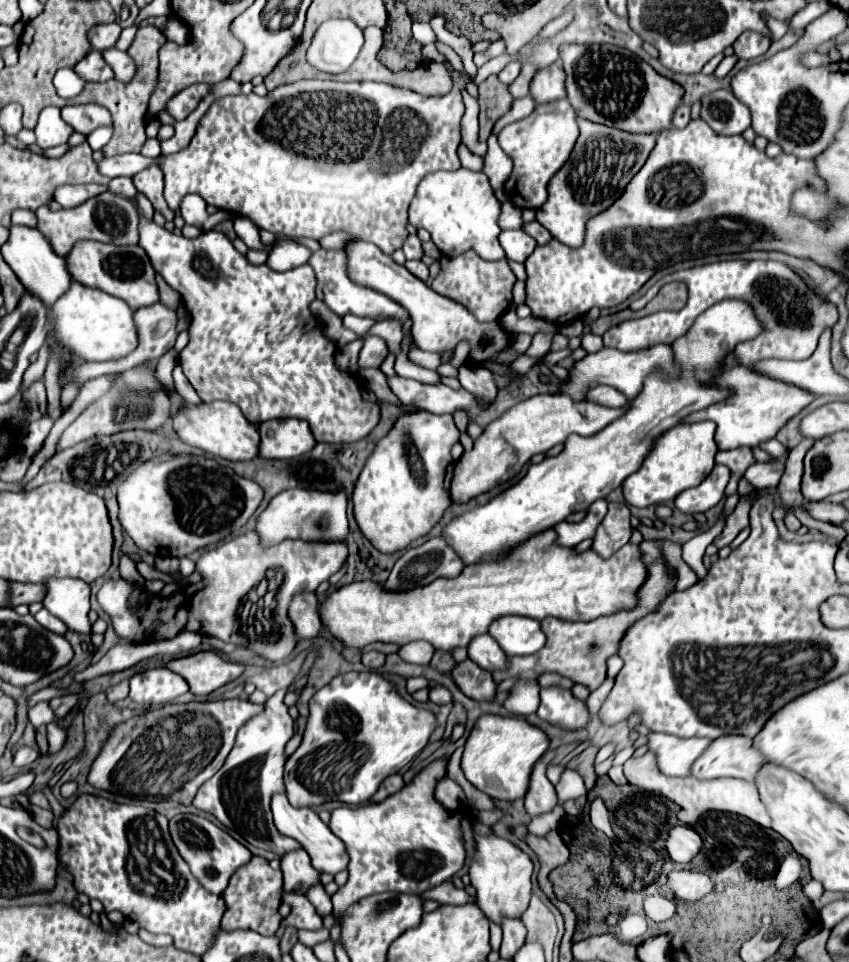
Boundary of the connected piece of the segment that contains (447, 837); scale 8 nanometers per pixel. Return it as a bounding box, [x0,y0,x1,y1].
[330,760,464,926]

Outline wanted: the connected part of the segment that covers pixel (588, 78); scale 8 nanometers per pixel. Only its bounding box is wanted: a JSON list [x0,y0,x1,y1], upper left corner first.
[560,44,684,134]

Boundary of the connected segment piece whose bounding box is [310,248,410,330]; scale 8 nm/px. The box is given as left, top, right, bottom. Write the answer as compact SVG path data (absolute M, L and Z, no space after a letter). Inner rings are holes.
M320 248L320 250L313 252L310 257L310 264L312 264L312 268L316 272L316 280L318 280L316 298L322 300L334 314L338 314L338 316L356 314L356 316L368 316L368 318L374 318L374 320L400 318L400 320L404 320L404 330L410 328L410 318L408 318L406 310L398 302L390 300L382 292L376 292L372 288L366 288L366 286L356 284L354 280L350 280L346 250L326 250L326 248Z

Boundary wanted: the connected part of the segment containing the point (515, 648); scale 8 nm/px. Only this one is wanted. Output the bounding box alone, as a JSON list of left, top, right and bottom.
[488,616,546,656]

